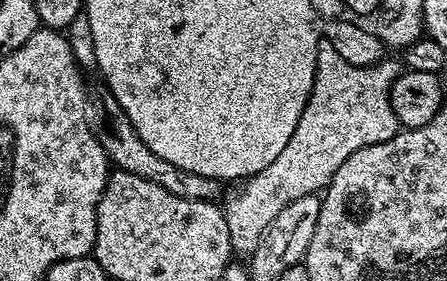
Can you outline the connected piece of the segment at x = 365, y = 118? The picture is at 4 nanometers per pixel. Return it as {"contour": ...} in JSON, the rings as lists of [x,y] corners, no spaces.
{"contour":[[[320,38],[313,89],[301,113],[301,121],[297,121],[297,129],[293,129],[293,137],[289,137],[285,149],[281,149],[281,154],[277,161],[273,161],[273,165],[269,165],[261,173],[248,175],[242,180],[240,187],[243,188],[236,195],[228,194],[227,203],[222,204],[223,216],[229,225],[231,250],[236,256],[250,256],[257,249],[265,229],[269,229],[273,217],[277,217],[277,213],[281,213],[285,205],[306,195],[322,192],[331,182],[333,173],[337,173],[337,169],[341,169],[341,165],[345,165],[345,161],[353,157],[357,149],[365,149],[365,145],[381,145],[381,141],[389,141],[399,132],[399,119],[393,113],[391,104],[391,87],[400,74],[401,67],[390,61],[374,63],[371,67],[349,65],[349,61],[345,61],[345,57],[341,57],[341,53],[337,53],[337,49],[329,45],[327,38]]]}

